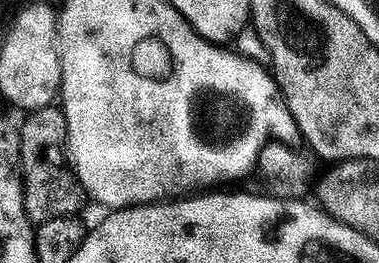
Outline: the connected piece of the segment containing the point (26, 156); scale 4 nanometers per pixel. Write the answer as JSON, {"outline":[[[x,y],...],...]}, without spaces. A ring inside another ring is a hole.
{"outline":[[[56,104],[34,109],[22,125],[19,125],[21,155],[19,172],[25,191],[25,214],[34,226],[47,219],[59,219],[80,214],[81,204],[87,201],[85,188],[73,172],[67,160],[67,119],[65,110]]]}

